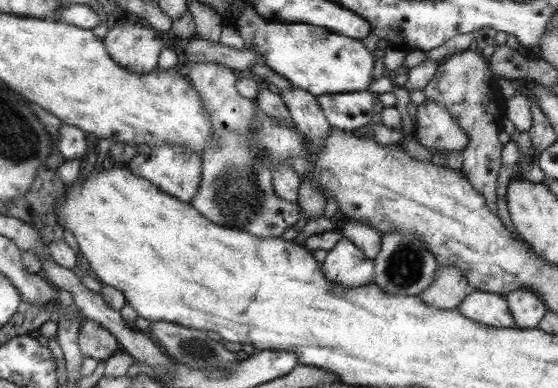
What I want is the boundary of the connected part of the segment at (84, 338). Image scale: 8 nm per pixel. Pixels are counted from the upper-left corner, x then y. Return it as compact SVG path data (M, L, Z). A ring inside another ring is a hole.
M86 319L79 327L78 345L84 357L89 356L96 361L103 361L119 350L116 338L108 330L100 323Z

